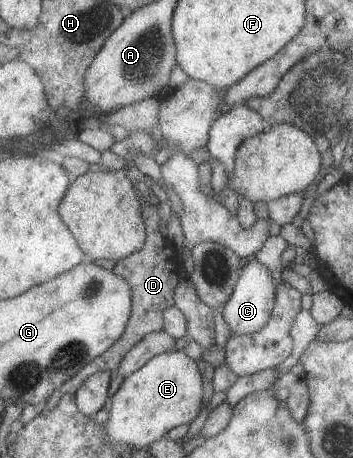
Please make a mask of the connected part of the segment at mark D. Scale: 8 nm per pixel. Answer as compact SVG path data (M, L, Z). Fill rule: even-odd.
M143 201L142 215L146 224L146 241L143 248L139 252L120 260L115 266L115 272L129 283L132 294L132 309L126 329L121 338L109 350L100 354L95 360L89 362L83 370L75 374L73 378L65 381L55 389L55 392L46 400L43 410L45 413L51 413L52 410L55 410L64 394L75 394L92 374L107 371L113 376L117 375L118 366L128 350L133 348L146 334L163 329L163 311L166 308L175 306L174 292L180 280L178 275L181 271L181 261L177 256L176 245L159 231L159 225L163 220L160 214L159 201L155 206Z

